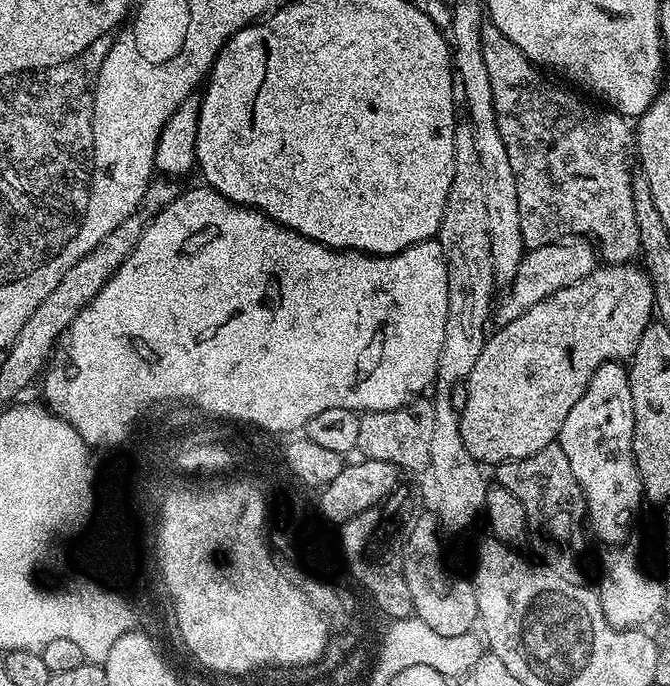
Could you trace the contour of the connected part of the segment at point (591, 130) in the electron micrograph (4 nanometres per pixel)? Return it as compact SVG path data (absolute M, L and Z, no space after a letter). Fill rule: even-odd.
M481 23L479 33L482 62L486 62L486 74L490 76L498 134L502 134L502 146L506 146L506 158L510 158L510 170L518 186L518 214L525 249L582 236L593 241L601 240L598 252L609 264L635 261L635 256L639 257L642 249L638 222L634 216L633 173L616 164L612 158L612 144L604 137L595 114L578 97L568 96L566 89L544 80L545 73L528 59L521 48L514 46L514 42L510 42L510 38L506 38L496 24Z

